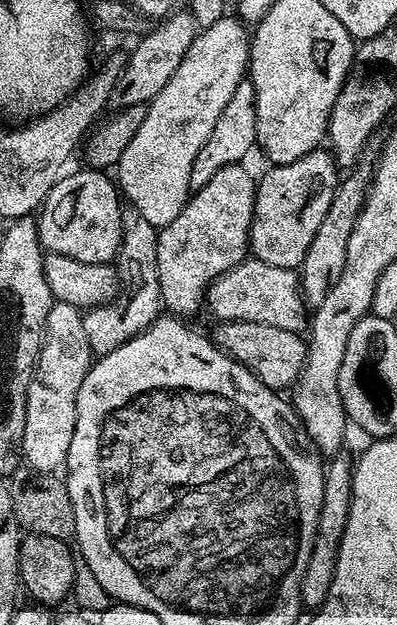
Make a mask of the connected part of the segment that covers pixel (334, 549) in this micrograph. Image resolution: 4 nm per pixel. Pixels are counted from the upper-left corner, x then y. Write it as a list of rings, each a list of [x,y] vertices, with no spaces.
[[[337,453],[325,467],[325,484],[323,485],[323,505],[319,513],[317,536],[313,542],[313,552],[307,561],[307,569],[303,569],[301,578],[301,601],[306,608],[316,609],[327,601],[331,581],[335,577],[337,554],[343,533],[347,529],[351,497],[353,496],[353,468],[354,460],[348,459],[345,453]]]

